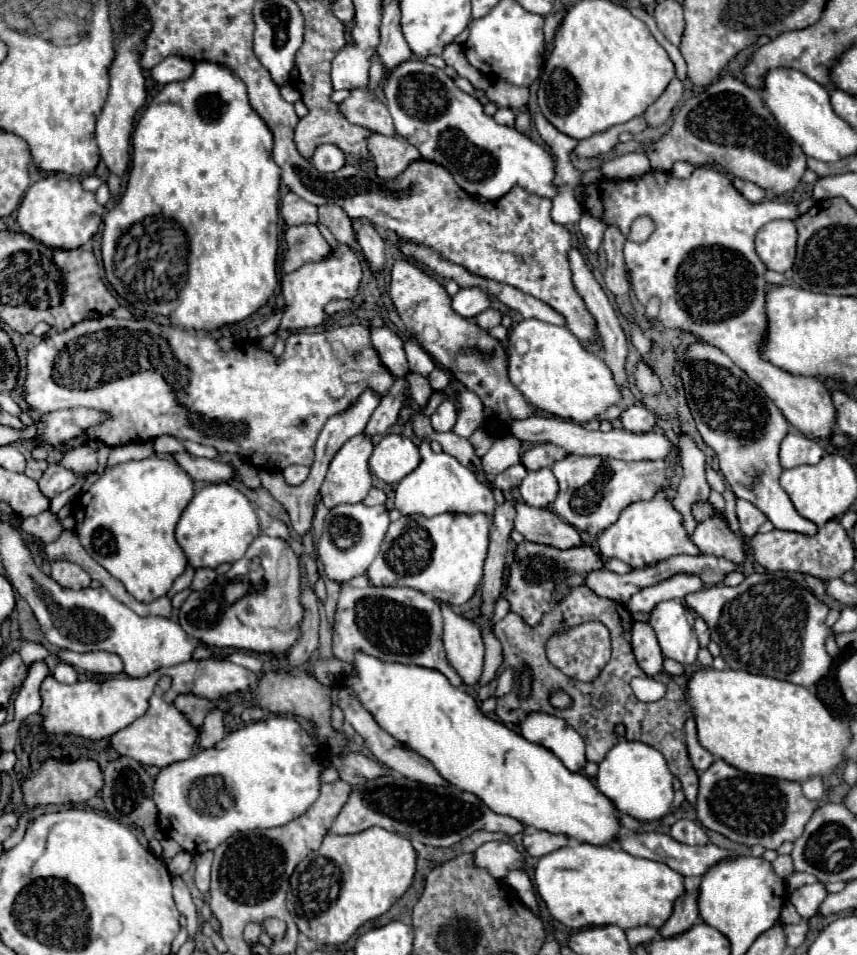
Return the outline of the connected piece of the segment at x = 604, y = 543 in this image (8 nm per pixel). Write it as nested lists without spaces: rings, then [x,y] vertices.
[[[654,497],[650,501],[636,501],[628,505],[618,521],[610,525],[600,537],[598,537],[598,547],[602,557],[616,557],[630,565],[632,569],[642,569],[648,565],[656,565],[660,561],[666,561],[674,555],[686,553],[686,555],[698,555],[700,551],[696,545],[690,541],[682,515],[672,507],[668,499]]]

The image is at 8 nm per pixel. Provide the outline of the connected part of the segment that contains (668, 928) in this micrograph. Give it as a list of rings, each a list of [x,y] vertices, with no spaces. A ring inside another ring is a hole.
[[[684,893],[676,903],[674,903],[674,913],[672,917],[660,927],[662,937],[676,937],[688,931],[696,921],[698,921],[698,901],[696,893]]]

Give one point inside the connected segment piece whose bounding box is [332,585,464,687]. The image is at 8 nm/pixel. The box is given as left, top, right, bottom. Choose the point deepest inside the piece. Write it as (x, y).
(400, 624)

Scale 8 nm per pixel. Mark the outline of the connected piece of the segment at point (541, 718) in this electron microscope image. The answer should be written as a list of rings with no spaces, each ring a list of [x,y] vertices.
[[[530,713],[520,723],[522,737],[550,749],[568,771],[582,771],[586,765],[584,739],[560,717]]]

